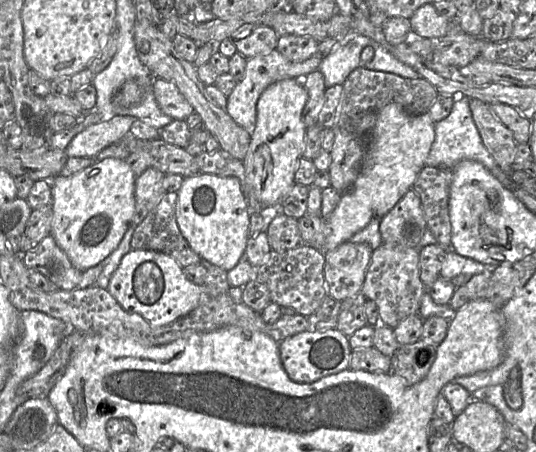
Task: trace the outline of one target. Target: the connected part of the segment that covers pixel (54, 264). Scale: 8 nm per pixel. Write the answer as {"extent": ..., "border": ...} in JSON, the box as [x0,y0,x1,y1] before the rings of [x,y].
{"extent":[21,234,82,290],"border":[[[52,234],[47,235],[35,247],[22,252],[21,255],[28,269],[42,273],[58,289],[73,290],[78,287],[82,271],[72,265]]]}

